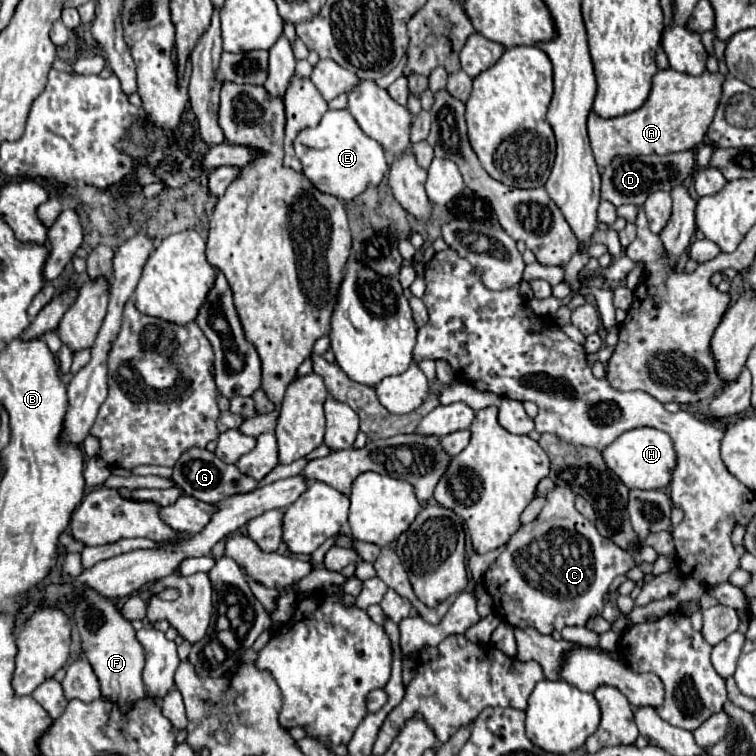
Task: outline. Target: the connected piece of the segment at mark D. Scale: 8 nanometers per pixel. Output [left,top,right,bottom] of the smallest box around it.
[601,152,693,206]

